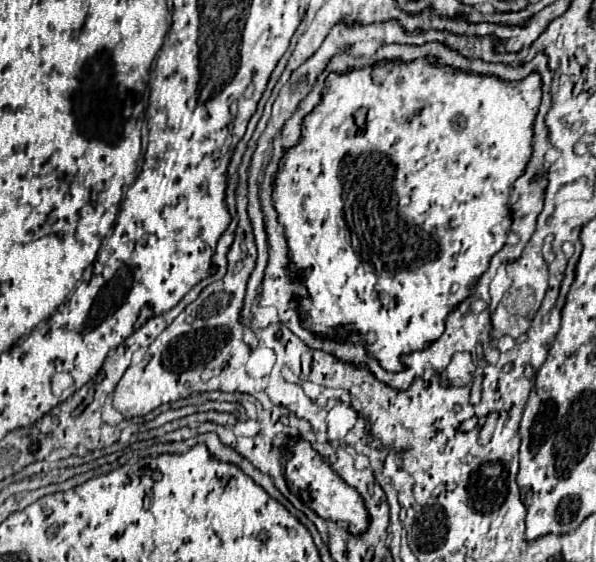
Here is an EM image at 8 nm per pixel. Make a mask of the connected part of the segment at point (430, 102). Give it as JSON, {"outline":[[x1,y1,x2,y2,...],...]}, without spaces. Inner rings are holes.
{"outline":[[423,58,415,60,413,64,379,62,371,68,353,70,347,76,331,74,327,78,323,102,303,122,303,142,287,152,273,190,279,222,285,226,285,234,289,238,289,256,309,288,309,298,303,300,301,304,303,326,325,336,333,334,337,326,343,326,343,334,349,330,359,330,361,334,369,330,377,332,375,344,367,344,367,350,371,356,379,360,379,364,385,370,391,372,403,370,403,364,399,362,401,354,423,350,433,340,437,340,445,330,445,318,451,312,451,308,455,308,461,300,469,296,475,278,479,278,485,272,485,268,489,266,489,258,495,252,499,252,507,240,507,230,511,224,509,192,511,184,515,182,515,178,521,176,531,156,533,120,539,102,541,102,541,78,537,74,531,74,521,82,501,82,497,78,451,72,451,68,429,64,429,60],[361,110,365,110,363,124,355,120,355,114],[453,284,461,286,457,294,449,294,449,288]]}

